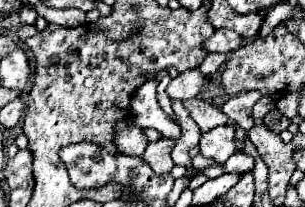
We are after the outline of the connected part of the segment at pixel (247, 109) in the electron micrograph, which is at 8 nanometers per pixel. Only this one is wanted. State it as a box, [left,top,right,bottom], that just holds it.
[222,91,261,131]

